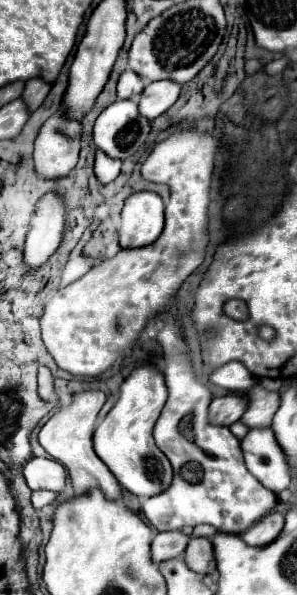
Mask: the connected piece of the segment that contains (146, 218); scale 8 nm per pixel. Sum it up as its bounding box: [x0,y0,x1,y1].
[119,193,163,249]

